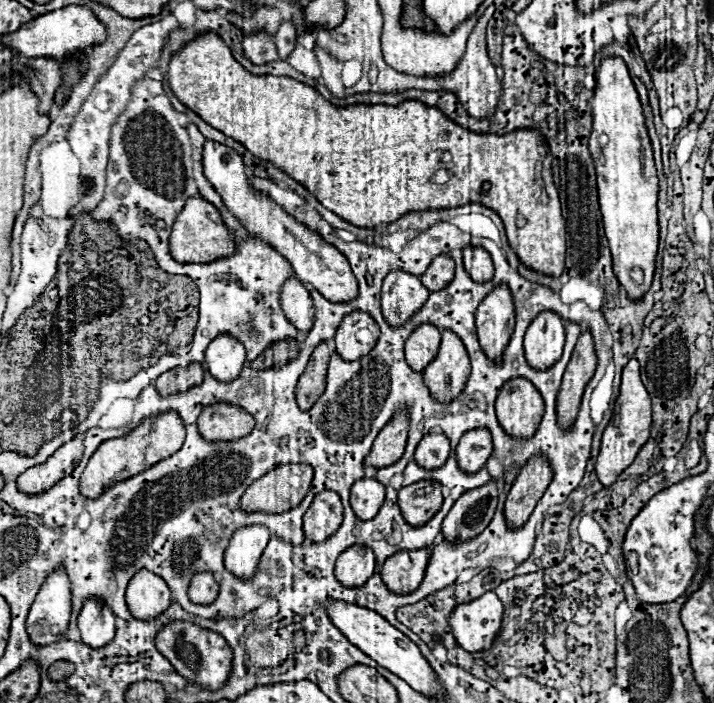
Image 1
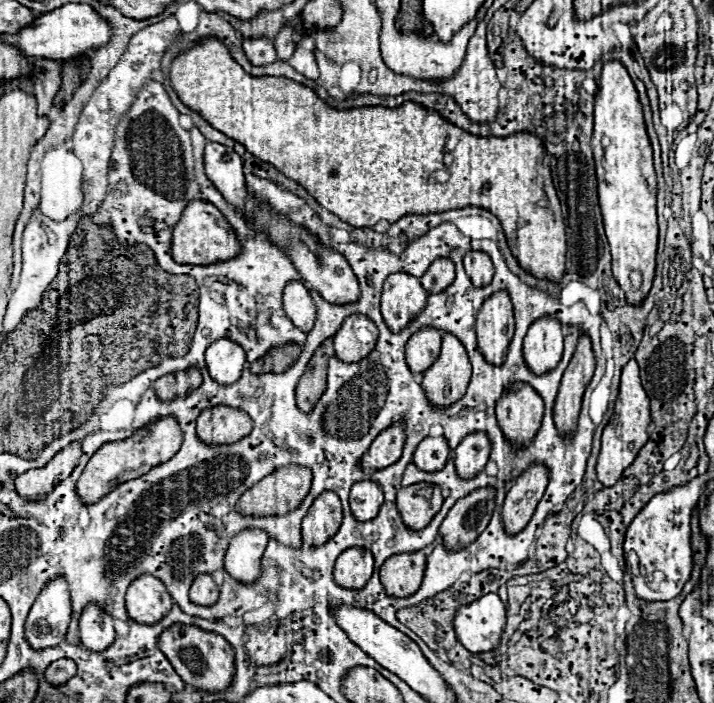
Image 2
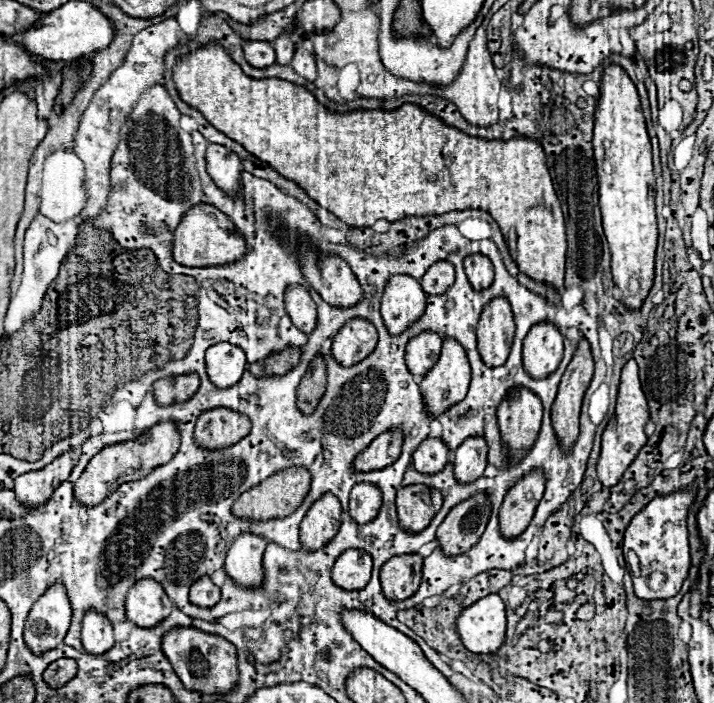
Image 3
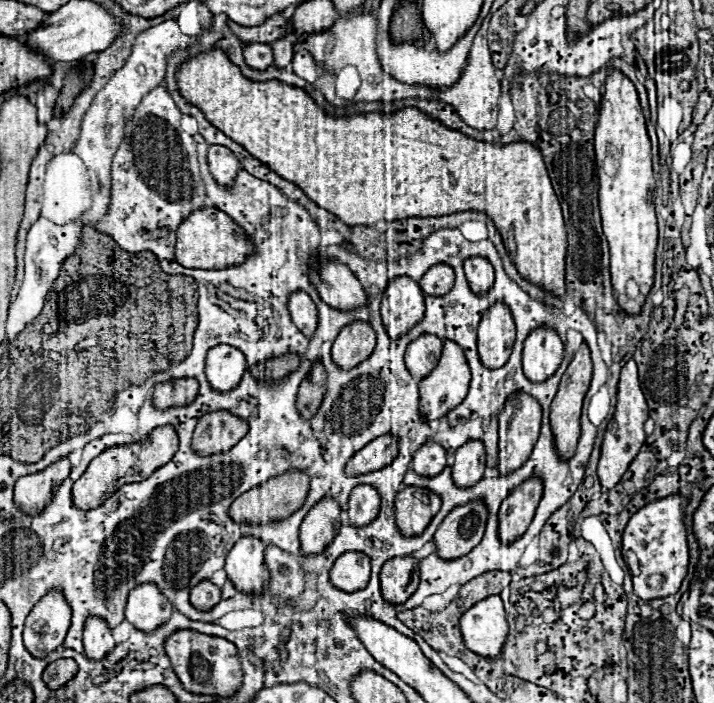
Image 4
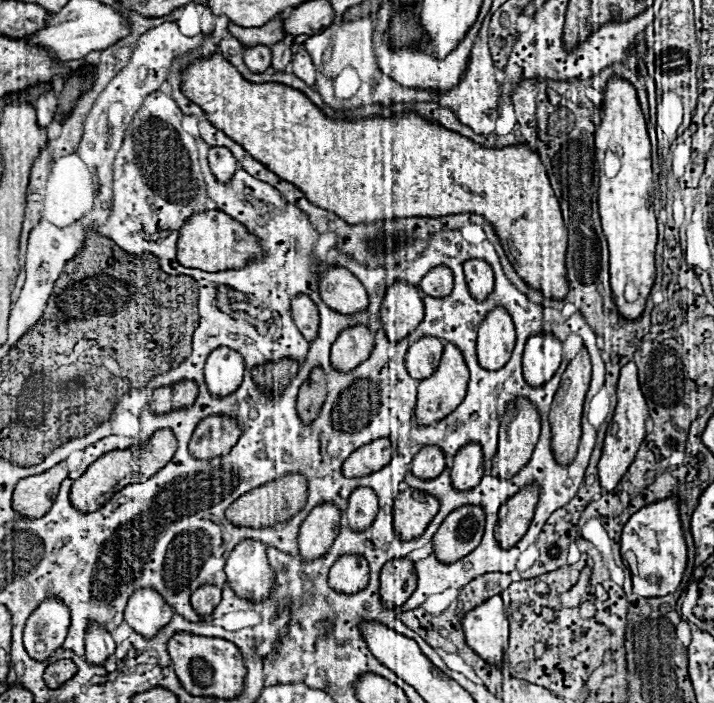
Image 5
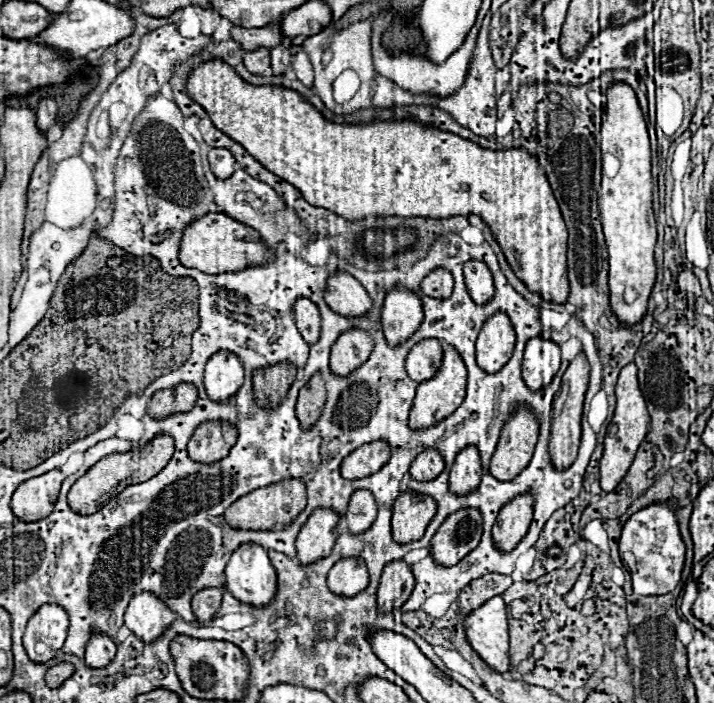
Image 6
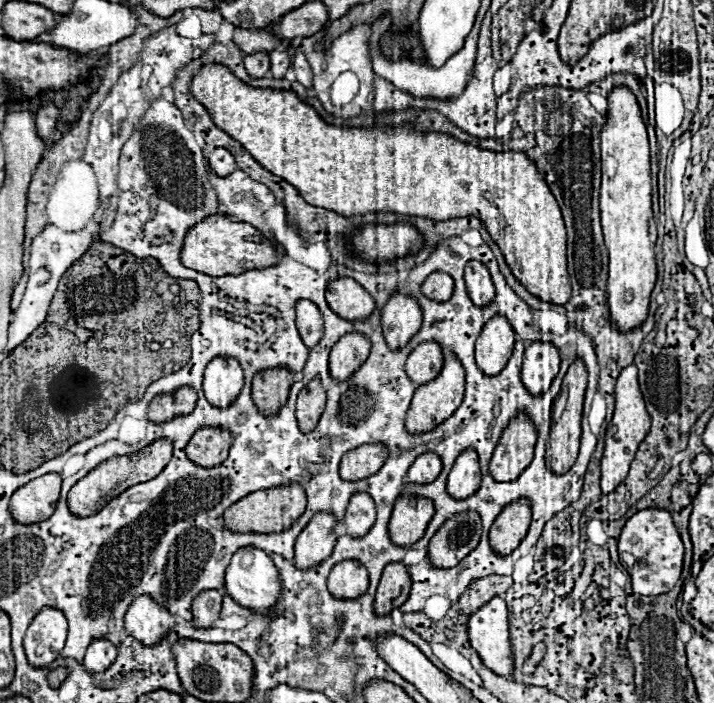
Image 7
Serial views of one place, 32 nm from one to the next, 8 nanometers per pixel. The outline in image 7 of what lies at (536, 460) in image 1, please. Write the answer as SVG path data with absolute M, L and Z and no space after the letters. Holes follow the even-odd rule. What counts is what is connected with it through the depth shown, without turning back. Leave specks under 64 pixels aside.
M518 498L512 504L504 506L504 510L498 514L496 522L490 528L492 550L498 552L500 556L516 550L520 540L528 532L530 520L532 520L532 510L528 498Z

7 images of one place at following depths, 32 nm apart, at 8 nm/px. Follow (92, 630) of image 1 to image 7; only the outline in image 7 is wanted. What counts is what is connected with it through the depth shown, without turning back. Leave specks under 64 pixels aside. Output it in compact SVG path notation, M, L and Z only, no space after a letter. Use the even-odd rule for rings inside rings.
M96 638L90 642L82 662L88 672L102 672L104 668L108 668L108 664L112 664L112 660L116 660L116 654L118 648L110 640Z

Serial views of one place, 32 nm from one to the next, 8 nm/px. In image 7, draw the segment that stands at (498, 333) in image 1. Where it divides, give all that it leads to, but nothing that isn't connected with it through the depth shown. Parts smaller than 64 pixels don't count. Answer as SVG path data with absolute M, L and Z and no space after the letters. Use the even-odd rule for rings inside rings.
M506 316L490 318L476 340L476 364L484 374L496 374L508 364L514 348L514 330Z

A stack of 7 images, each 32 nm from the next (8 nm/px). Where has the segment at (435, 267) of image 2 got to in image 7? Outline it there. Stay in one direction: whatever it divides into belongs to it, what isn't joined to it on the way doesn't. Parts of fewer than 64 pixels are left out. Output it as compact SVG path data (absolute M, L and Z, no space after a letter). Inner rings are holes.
M432 272L424 284L422 284L422 294L432 298L432 300L448 300L454 290L454 280L446 272Z

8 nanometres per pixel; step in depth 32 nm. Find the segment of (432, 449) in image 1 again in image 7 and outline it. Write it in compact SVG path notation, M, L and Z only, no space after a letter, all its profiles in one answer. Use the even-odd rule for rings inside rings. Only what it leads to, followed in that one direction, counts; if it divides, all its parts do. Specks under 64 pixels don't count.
M426 452L420 454L414 464L408 470L408 480L410 482L418 482L418 484L426 484L438 478L438 474L442 472L442 460L438 454L434 452Z

